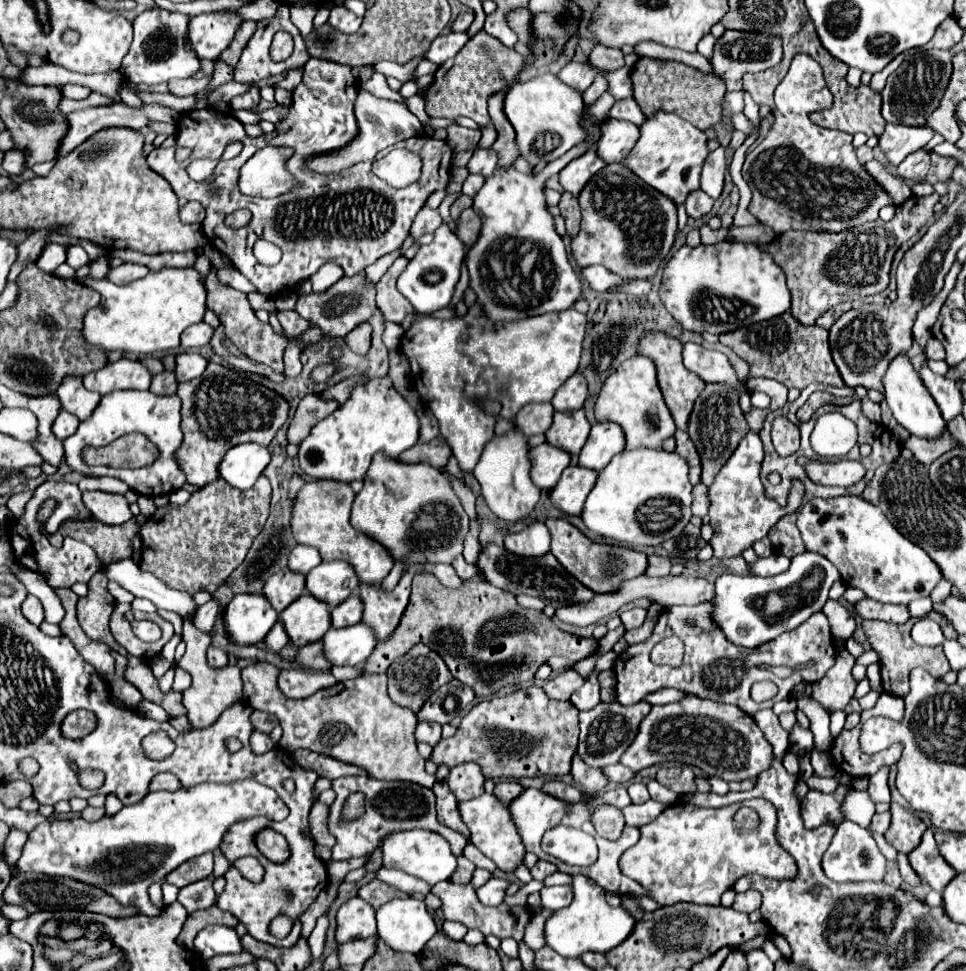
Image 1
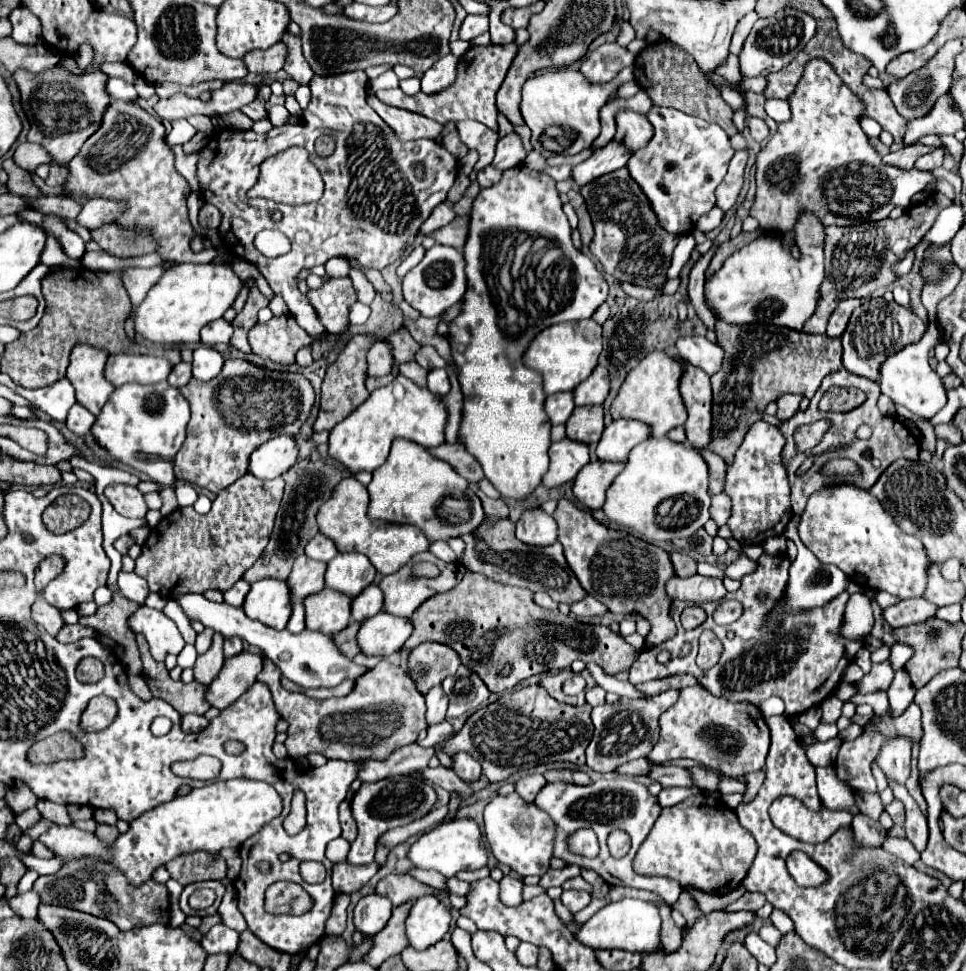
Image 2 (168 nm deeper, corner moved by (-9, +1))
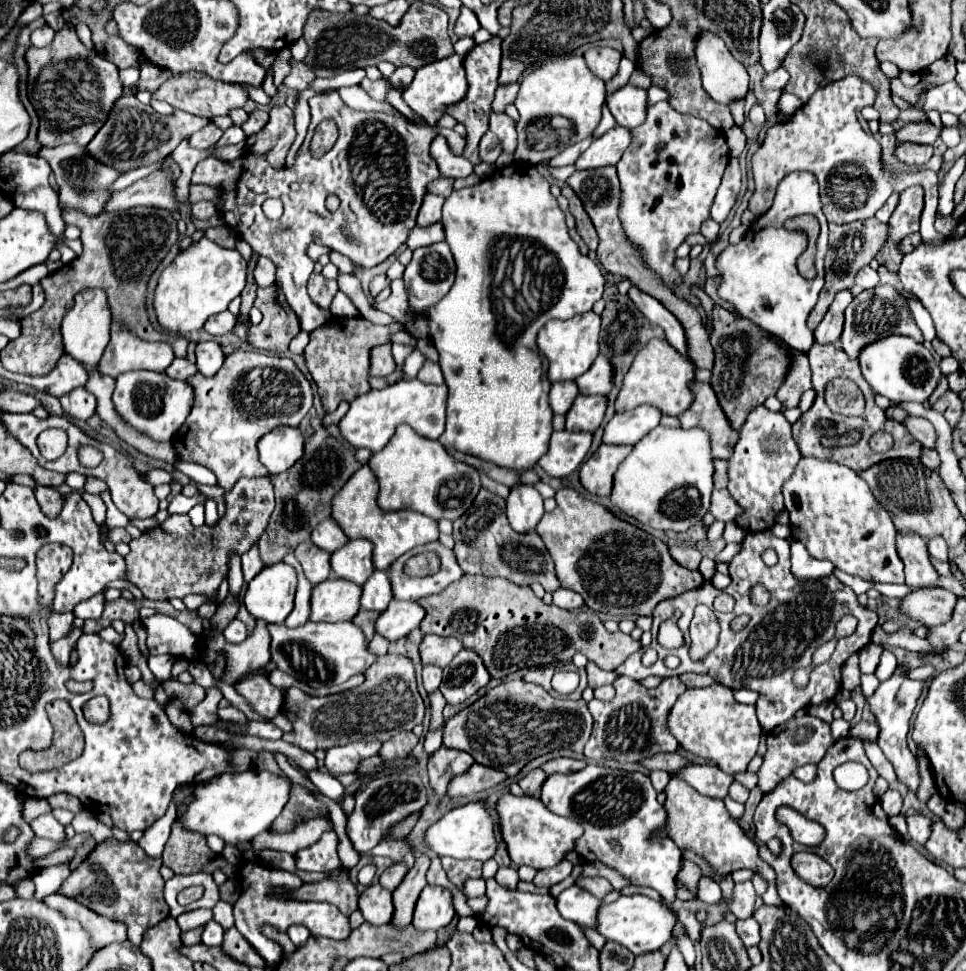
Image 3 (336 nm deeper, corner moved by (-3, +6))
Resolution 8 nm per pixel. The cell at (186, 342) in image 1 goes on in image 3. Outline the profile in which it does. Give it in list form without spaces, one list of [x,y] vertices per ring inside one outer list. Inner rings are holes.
[[[224,310],[224,312],[208,318],[208,322],[204,324],[204,330],[212,336],[222,336],[222,334],[232,332],[234,324],[236,324],[236,316],[230,310]]]

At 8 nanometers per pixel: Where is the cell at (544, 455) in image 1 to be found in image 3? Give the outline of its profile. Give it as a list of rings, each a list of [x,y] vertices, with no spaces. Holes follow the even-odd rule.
[[[554,432],[550,438],[548,454],[544,454],[538,464],[544,468],[546,474],[554,478],[566,478],[584,462],[590,444],[590,432]]]

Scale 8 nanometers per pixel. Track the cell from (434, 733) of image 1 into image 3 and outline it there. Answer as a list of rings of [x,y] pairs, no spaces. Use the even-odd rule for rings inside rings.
[[[424,666],[424,672],[422,672],[422,678],[424,678],[424,688],[426,692],[432,692],[440,686],[440,680],[442,680],[442,668],[440,666]]]

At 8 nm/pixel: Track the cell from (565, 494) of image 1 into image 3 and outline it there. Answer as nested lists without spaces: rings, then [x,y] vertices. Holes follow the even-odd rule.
[[[600,444],[600,448],[582,464],[580,482],[594,496],[608,496],[618,464],[632,452],[632,446]]]

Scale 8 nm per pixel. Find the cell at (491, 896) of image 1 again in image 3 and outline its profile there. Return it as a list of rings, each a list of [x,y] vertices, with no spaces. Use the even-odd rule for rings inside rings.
[[[506,866],[506,868],[498,868],[498,872],[496,872],[496,876],[494,876],[494,880],[500,884],[500,886],[504,886],[504,888],[516,888],[516,884],[518,884],[518,872],[516,872],[516,868],[512,868],[512,866]]]

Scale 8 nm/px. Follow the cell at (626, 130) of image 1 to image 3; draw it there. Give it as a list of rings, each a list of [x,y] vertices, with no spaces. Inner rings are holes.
[[[626,84],[626,86],[618,88],[614,94],[610,94],[606,98],[606,104],[608,104],[610,112],[614,114],[616,122],[630,130],[632,126],[644,122],[644,118],[646,118],[646,96],[648,94],[644,88]]]

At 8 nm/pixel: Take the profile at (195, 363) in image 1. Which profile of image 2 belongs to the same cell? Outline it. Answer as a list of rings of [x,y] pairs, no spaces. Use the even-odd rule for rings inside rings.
[[[200,345],[200,347],[194,349],[192,377],[198,379],[198,381],[208,381],[214,375],[218,375],[222,365],[224,365],[224,357],[220,355],[220,351],[216,351],[214,347]]]

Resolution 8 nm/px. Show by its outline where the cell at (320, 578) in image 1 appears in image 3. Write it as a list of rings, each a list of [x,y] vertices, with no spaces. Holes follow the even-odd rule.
[[[350,540],[346,546],[332,554],[332,570],[338,578],[364,584],[374,572],[372,564],[372,542],[370,540]]]

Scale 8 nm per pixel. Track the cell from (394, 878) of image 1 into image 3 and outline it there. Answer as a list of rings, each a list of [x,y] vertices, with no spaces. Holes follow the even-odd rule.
[[[482,878],[478,880],[472,880],[464,886],[464,892],[468,898],[476,898],[476,896],[484,896],[486,894],[486,882]]]

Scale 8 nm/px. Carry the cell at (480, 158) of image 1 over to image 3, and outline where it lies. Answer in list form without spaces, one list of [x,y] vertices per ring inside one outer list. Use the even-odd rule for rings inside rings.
[[[490,112],[490,130],[500,138],[504,152],[514,154],[516,150],[516,124],[506,112]]]

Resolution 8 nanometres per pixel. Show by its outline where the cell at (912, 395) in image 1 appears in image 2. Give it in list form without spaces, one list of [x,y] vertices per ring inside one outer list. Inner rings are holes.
[[[934,317],[934,319],[930,319],[924,337],[918,343],[898,351],[898,355],[892,355],[890,359],[886,359],[886,363],[882,365],[882,371],[880,371],[882,393],[888,395],[894,403],[904,405],[910,413],[914,413],[922,419],[934,417],[946,405],[946,389],[942,385],[942,379],[928,363],[928,351],[932,347],[936,347],[938,343],[940,343],[940,331],[938,331],[938,323]]]

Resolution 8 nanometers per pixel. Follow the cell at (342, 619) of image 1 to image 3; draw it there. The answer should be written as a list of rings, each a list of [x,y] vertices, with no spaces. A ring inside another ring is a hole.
[[[374,570],[374,574],[364,582],[362,588],[364,588],[364,594],[362,594],[360,604],[364,610],[380,610],[382,612],[394,598],[390,578],[382,570]]]

